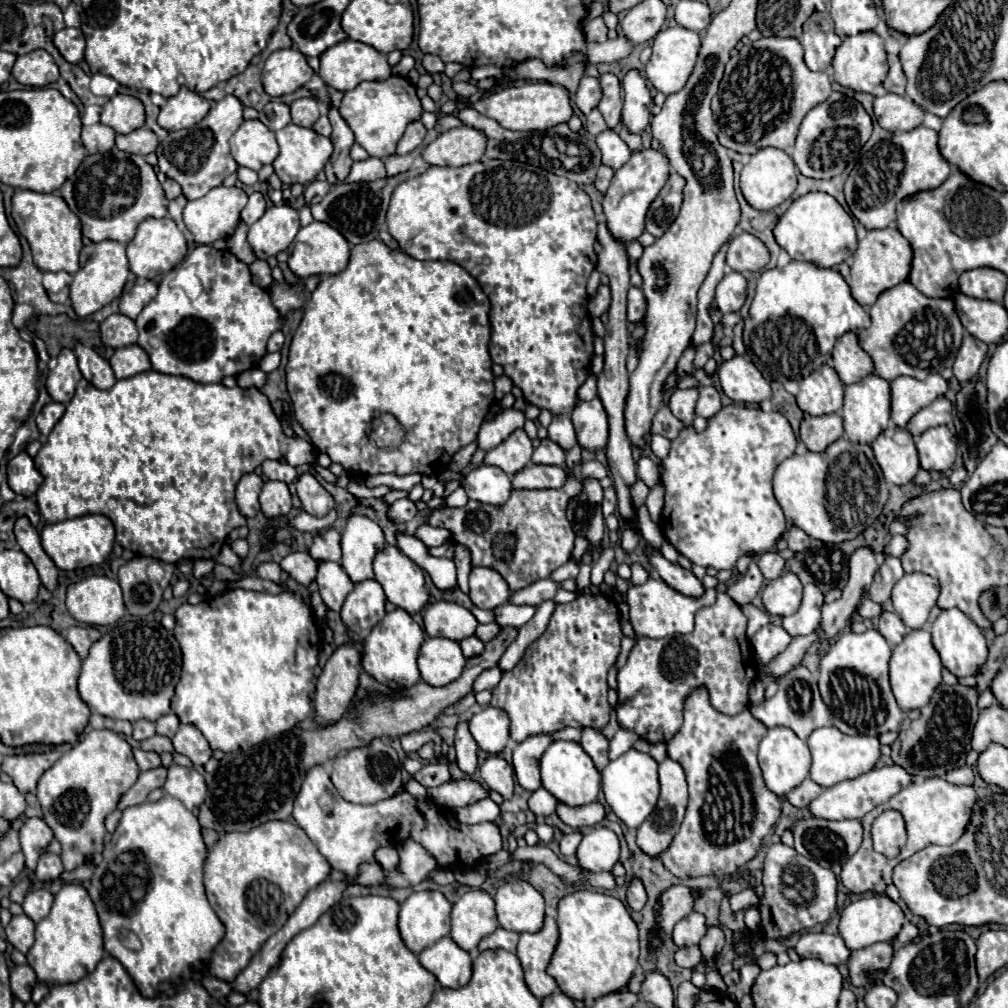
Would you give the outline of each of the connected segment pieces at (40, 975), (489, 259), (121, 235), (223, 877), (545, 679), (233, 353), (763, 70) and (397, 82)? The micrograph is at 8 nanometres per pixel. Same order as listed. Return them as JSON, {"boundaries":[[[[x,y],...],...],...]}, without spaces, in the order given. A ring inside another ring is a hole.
{"boundaries":[[[[64,884],[54,896],[50,914],[36,924],[36,940],[26,954],[28,966],[36,972],[38,982],[48,986],[62,986],[74,984],[88,972],[94,972],[96,964],[102,960],[102,954],[102,930],[86,888],[78,884]]],[[[480,160],[468,166],[460,168],[440,168],[430,166],[424,174],[410,178],[402,182],[394,192],[386,216],[388,232],[398,240],[400,250],[416,260],[452,260],[468,270],[470,276],[474,276],[484,290],[484,294],[490,300],[490,326],[492,326],[492,338],[490,338],[490,356],[492,362],[500,364],[504,368],[504,374],[512,380],[514,386],[518,386],[526,398],[528,404],[550,410],[554,416],[558,414],[570,414],[574,406],[580,402],[578,388],[586,382],[590,376],[590,364],[594,358],[594,330],[592,322],[588,318],[588,294],[586,294],[586,280],[590,272],[596,268],[596,218],[590,204],[590,198],[586,192],[578,188],[576,182],[570,182],[562,176],[556,176],[548,170],[530,166],[530,164],[516,164],[516,162],[504,162],[504,160]]],[[[118,148],[106,152],[106,154],[92,154],[86,156],[76,174],[64,182],[60,188],[60,196],[66,200],[70,210],[80,218],[82,222],[82,234],[90,238],[92,242],[102,242],[102,240],[116,240],[120,244],[128,244],[136,228],[142,220],[146,218],[164,218],[168,214],[168,200],[164,196],[164,190],[152,170],[150,164],[146,164],[144,156],[132,156],[126,152],[120,152]]],[[[272,820],[248,832],[228,832],[220,836],[220,840],[208,850],[208,858],[204,864],[206,896],[212,908],[216,910],[218,918],[226,926],[226,934],[212,954],[210,974],[222,980],[232,980],[236,972],[244,970],[250,964],[250,960],[260,952],[262,944],[286,924],[288,916],[300,906],[304,896],[312,888],[322,884],[328,876],[330,864],[324,860],[324,856],[320,856],[320,852],[308,840],[308,836],[304,836],[304,832],[292,822]]],[[[586,592],[586,594],[582,594],[580,598],[576,598],[576,600],[568,602],[568,604],[558,604],[556,610],[554,610],[554,614],[552,614],[552,618],[550,618],[550,624],[548,624],[546,632],[544,632],[536,642],[532,642],[532,644],[526,648],[524,656],[520,658],[520,662],[518,662],[512,670],[502,672],[500,684],[492,690],[492,702],[490,702],[490,704],[496,706],[496,708],[506,710],[506,714],[510,716],[510,738],[512,738],[514,742],[522,742],[522,740],[526,740],[528,736],[534,736],[534,734],[554,734],[554,732],[564,730],[566,726],[602,730],[602,728],[608,724],[608,720],[610,720],[610,704],[608,704],[608,684],[606,684],[606,678],[608,678],[608,670],[610,670],[610,668],[616,664],[616,660],[618,660],[622,636],[624,636],[624,634],[622,634],[622,630],[620,630],[618,606],[616,606],[616,602],[614,602],[610,596],[606,596],[606,594],[602,594],[602,592],[600,592],[600,594],[590,594],[590,592]]],[[[198,246],[186,256],[186,260],[174,270],[164,274],[158,284],[156,298],[140,312],[136,318],[140,332],[138,346],[150,356],[152,368],[162,374],[184,376],[200,384],[222,382],[226,376],[238,376],[250,368],[258,368],[260,360],[266,356],[268,338],[282,328],[282,316],[274,308],[268,292],[256,286],[250,278],[248,266],[240,262],[228,250],[216,250],[214,246]],[[152,336],[162,336],[158,348],[150,346]]],[[[768,36],[768,38],[760,38],[756,42],[746,44],[740,52],[736,52],[736,56],[728,60],[718,96],[712,102],[716,134],[722,146],[736,150],[740,154],[756,154],[760,148],[766,148],[766,146],[788,150],[794,144],[798,126],[804,120],[804,116],[814,106],[822,104],[832,92],[830,76],[826,72],[812,72],[804,64],[802,54],[804,50],[796,38]]],[[[390,76],[384,82],[362,82],[354,90],[346,92],[340,104],[340,116],[352,128],[356,142],[376,158],[386,158],[396,152],[396,144],[402,138],[408,122],[418,120],[422,114],[416,86],[406,78]]]]}

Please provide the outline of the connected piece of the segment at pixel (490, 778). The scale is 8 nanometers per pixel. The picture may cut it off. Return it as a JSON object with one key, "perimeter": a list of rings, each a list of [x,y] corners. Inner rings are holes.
{"perimeter":[[[490,756],[480,766],[480,776],[488,784],[488,788],[502,794],[504,800],[512,798],[512,788],[514,788],[514,776],[512,774],[514,774],[512,766],[506,760],[502,760],[500,756]]]}

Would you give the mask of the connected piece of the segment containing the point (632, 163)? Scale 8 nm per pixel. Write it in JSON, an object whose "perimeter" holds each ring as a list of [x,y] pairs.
{"perimeter":[[[656,148],[638,150],[620,170],[616,170],[612,184],[604,196],[606,224],[616,238],[622,238],[628,242],[632,238],[638,238],[644,232],[644,218],[646,218],[648,206],[658,196],[662,186],[668,182],[668,176],[670,176],[670,160],[662,150],[656,150]]]}

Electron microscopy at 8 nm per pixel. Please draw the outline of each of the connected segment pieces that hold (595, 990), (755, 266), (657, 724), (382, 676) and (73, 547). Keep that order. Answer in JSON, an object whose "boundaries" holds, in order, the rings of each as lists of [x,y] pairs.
{"boundaries":[[[[578,890],[558,904],[560,940],[546,972],[556,980],[558,988],[572,1000],[586,1004],[610,992],[624,990],[630,974],[638,966],[638,928],[618,898]]],[[[738,232],[730,244],[728,244],[728,252],[726,252],[726,264],[736,270],[736,272],[758,272],[762,270],[766,264],[770,262],[770,254],[764,248],[764,244],[760,244],[760,240],[756,240],[756,236],[748,234],[748,232]]],[[[720,590],[712,606],[696,612],[694,632],[686,636],[666,636],[660,640],[640,638],[622,670],[618,670],[620,726],[634,730],[650,744],[668,742],[682,724],[684,700],[700,686],[708,690],[710,702],[718,712],[736,716],[746,710],[748,688],[756,678],[746,626],[748,618],[740,612],[738,604]]],[[[400,608],[388,612],[380,624],[376,624],[362,640],[362,666],[364,670],[376,678],[380,684],[388,684],[390,688],[410,688],[420,680],[420,672],[416,666],[418,650],[424,642],[422,628],[412,620],[412,616]]],[[[88,514],[80,518],[70,518],[64,522],[48,524],[42,530],[40,538],[42,538],[42,548],[60,570],[76,570],[76,568],[86,568],[86,566],[104,562],[104,558],[112,552],[114,526],[102,514]]]]}

